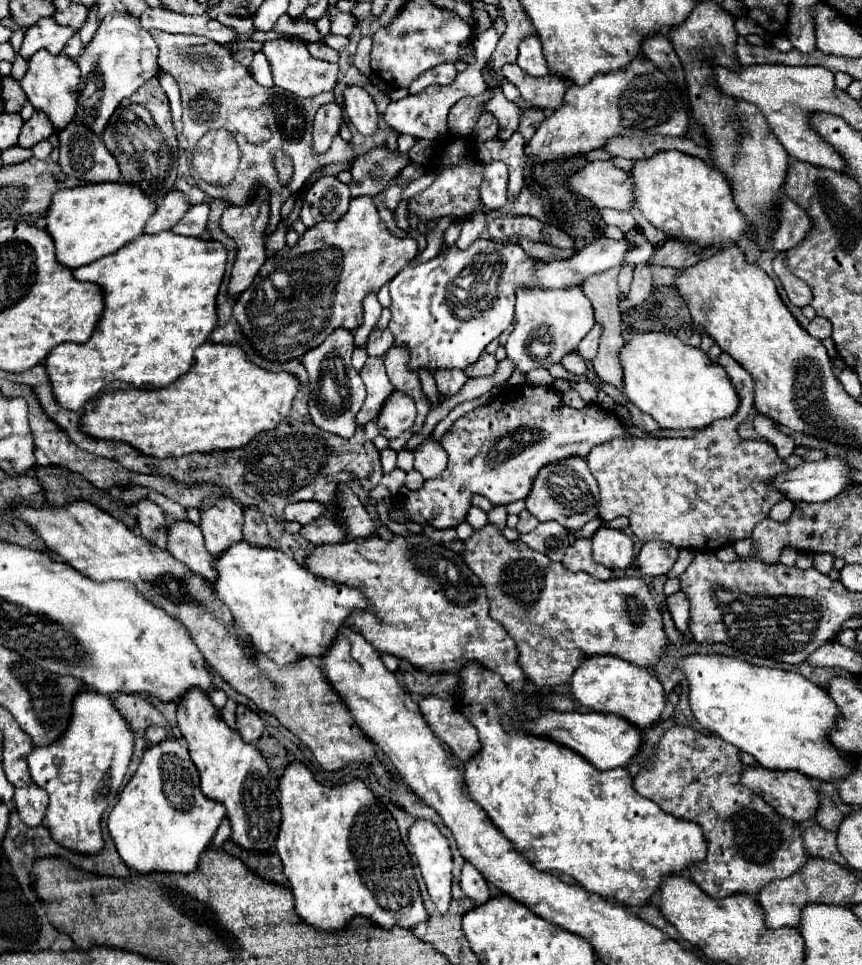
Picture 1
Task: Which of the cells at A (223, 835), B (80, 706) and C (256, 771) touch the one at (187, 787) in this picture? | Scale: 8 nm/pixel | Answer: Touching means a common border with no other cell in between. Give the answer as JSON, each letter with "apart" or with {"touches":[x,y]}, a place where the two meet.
{"A":{"touches":[215,832]},"B":{"touches":[115,801]},"C":{"touches":[199,779]}}

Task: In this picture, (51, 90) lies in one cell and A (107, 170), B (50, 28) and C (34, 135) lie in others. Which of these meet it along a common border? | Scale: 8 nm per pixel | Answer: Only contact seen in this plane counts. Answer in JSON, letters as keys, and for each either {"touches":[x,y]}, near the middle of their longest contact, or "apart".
{"A":{"touches":[65,127]},"B":{"touches":[45,50]},"C":{"touches":[47,118]}}

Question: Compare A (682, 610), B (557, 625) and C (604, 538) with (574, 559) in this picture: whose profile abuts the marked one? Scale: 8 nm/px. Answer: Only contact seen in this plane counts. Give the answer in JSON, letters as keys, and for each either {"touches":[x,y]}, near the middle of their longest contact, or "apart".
{"A":"apart","B":{"touches":[584,572]},"C":{"touches":[595,560]}}

